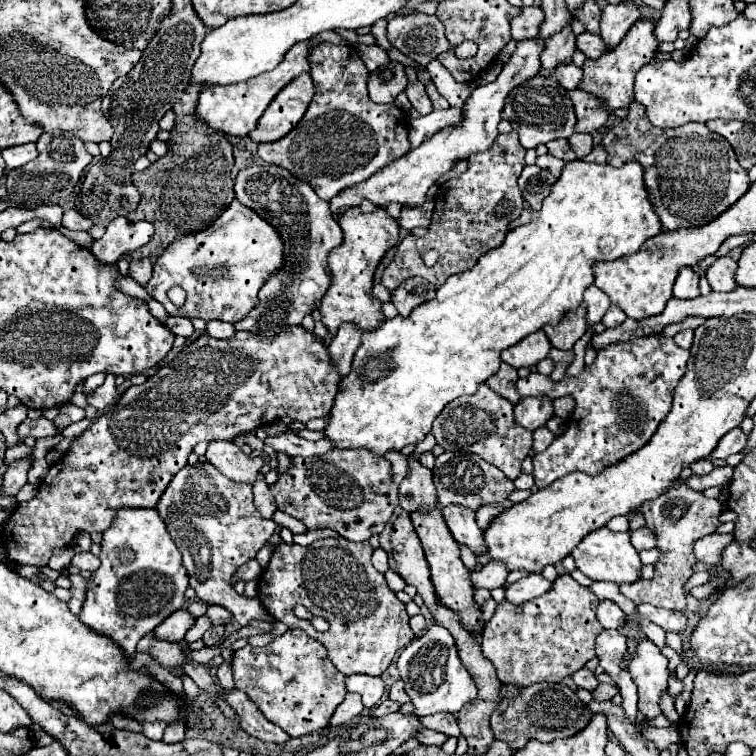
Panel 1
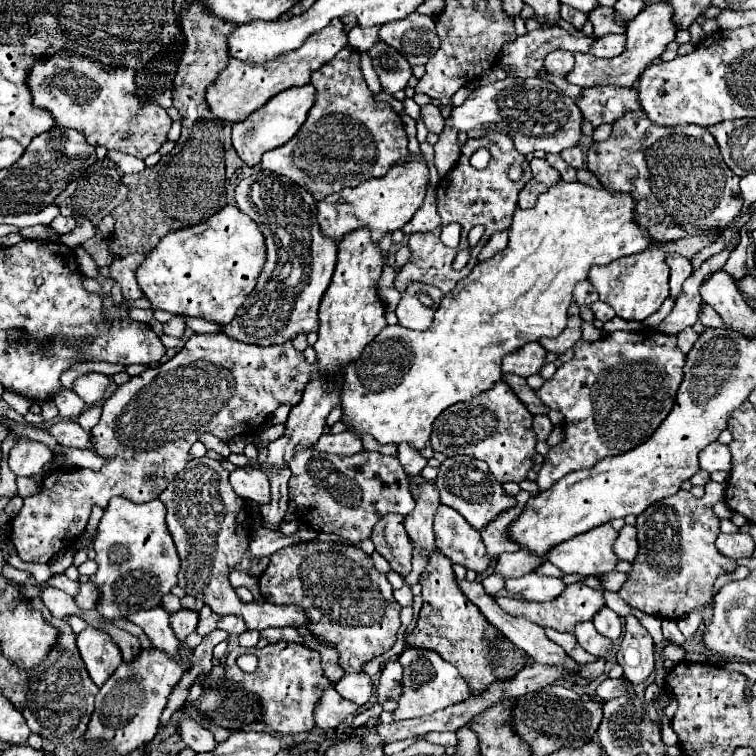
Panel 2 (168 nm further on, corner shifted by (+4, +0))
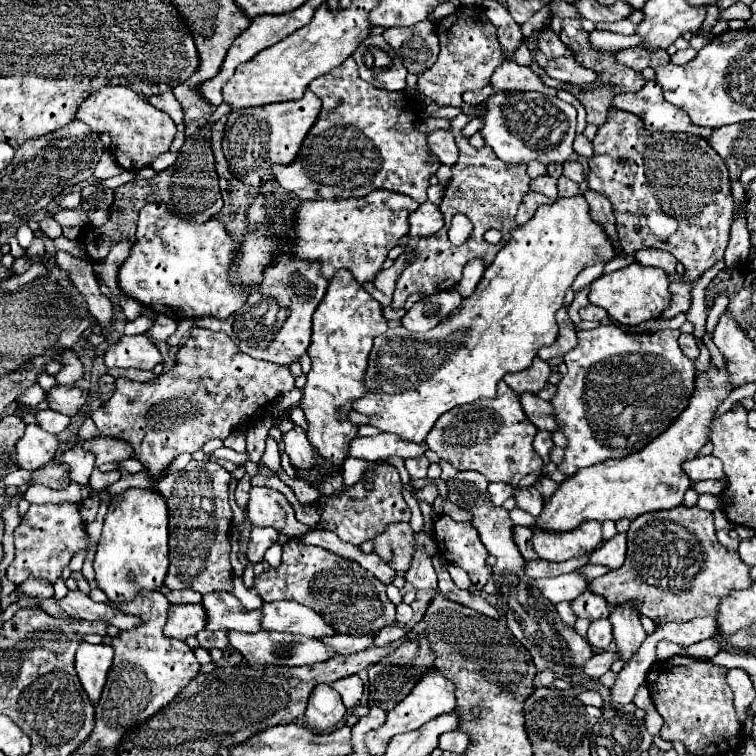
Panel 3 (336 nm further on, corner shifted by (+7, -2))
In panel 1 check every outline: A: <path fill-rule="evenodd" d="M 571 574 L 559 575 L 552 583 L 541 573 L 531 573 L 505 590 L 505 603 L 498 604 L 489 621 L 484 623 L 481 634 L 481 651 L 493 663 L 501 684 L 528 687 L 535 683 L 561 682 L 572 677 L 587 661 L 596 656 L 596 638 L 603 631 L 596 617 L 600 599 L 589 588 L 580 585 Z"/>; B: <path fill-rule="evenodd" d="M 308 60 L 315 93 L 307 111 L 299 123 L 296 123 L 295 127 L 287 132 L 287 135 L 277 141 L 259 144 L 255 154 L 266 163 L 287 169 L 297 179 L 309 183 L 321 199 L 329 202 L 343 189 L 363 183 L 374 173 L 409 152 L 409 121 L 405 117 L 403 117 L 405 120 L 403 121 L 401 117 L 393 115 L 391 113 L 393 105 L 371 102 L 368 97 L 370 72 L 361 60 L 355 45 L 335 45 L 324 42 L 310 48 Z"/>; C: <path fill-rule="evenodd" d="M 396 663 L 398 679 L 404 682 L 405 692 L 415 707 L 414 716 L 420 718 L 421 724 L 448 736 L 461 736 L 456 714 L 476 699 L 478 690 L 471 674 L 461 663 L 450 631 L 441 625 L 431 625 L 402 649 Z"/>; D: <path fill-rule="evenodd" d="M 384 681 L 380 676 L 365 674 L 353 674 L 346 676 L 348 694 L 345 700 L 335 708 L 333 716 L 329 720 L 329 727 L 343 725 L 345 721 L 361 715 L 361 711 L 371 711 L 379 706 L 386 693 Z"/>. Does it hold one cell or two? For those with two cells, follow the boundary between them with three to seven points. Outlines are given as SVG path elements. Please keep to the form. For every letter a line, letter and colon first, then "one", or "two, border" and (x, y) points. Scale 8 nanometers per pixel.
A: two, border (552, 583), (548, 590), (520, 605), (506, 601)
B: one
C: two, border (455, 714), (447, 711), (436, 712), (423, 715), (420, 718)
D: two, border (348, 692), (357, 693), (366, 709)

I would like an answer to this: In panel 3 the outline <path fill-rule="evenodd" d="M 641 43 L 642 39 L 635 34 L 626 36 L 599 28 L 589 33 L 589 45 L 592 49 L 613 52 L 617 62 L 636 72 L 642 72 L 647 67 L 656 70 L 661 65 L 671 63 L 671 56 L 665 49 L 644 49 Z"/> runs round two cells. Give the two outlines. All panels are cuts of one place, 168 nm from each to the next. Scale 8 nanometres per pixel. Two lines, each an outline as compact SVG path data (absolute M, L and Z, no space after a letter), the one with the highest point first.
M599 28L589 33L589 45L595 50L615 52L621 49L641 46L641 43L643 43L642 39L635 34L626 36Z
M641 46L615 51L613 52L613 57L621 65L635 69L636 72L642 72L647 67L656 70L661 65L671 63L671 56L665 49L649 50Z

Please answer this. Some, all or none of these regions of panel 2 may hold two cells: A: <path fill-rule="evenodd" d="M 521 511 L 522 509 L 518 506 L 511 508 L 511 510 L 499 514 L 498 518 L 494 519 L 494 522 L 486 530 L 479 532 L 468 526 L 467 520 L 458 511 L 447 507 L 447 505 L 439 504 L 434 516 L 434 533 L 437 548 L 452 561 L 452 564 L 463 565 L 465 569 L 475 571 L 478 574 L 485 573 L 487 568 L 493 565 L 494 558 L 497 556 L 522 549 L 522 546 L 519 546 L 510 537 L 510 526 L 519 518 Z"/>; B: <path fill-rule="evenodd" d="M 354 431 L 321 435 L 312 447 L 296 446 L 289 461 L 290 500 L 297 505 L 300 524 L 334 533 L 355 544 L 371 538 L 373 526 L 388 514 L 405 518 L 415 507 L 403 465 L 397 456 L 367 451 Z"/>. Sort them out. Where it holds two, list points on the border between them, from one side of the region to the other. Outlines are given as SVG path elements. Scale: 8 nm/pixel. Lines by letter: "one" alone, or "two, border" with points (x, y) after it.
A: two, border (480, 532), (485, 550), (493, 558)
B: two, border (312, 447), (325, 452), (346, 455), (366, 450)

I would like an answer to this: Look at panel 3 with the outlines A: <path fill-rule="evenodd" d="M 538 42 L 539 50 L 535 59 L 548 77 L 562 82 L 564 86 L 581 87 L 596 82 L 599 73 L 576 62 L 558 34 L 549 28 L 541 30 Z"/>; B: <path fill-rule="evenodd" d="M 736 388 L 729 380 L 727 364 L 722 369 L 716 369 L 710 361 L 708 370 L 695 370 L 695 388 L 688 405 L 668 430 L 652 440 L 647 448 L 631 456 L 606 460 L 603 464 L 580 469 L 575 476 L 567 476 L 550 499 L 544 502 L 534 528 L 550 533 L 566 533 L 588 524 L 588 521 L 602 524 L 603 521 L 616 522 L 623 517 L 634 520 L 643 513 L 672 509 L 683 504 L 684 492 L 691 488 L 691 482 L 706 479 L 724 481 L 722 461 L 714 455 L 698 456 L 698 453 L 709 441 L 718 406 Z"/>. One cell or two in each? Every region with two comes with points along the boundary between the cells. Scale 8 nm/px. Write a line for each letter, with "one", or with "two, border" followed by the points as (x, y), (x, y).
A: two, border (539, 49), (547, 58), (555, 58), (568, 53)
B: two, border (697, 456), (686, 460), (682, 464), (684, 472), (691, 481)

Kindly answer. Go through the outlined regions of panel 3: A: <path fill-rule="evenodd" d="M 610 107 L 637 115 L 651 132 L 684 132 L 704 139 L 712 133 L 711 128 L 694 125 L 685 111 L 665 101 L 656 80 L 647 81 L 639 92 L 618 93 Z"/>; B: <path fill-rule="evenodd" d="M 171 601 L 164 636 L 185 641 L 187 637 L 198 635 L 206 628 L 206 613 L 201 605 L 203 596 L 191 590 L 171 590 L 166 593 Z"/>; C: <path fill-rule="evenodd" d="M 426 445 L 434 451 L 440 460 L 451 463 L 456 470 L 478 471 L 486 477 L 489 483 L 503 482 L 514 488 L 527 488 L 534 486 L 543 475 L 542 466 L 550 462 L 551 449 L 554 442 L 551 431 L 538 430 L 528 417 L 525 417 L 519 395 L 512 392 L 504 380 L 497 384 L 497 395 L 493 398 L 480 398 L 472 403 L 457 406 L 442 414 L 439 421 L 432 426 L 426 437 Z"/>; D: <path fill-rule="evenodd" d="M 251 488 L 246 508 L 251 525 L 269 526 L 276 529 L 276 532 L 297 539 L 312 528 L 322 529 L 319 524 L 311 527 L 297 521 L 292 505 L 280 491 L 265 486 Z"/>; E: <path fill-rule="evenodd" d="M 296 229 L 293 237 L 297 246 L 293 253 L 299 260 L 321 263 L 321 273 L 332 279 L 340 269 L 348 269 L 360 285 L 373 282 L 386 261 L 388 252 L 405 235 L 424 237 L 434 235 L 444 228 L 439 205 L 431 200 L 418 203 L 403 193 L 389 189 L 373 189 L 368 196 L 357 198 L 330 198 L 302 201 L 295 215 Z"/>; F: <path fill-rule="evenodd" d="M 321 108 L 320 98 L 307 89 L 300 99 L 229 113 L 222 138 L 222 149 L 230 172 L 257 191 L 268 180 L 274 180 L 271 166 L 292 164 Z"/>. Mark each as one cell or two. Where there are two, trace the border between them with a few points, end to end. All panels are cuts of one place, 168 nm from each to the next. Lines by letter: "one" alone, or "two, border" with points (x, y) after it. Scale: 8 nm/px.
A: one
B: two, border (200, 604), (180, 603), (171, 605)
C: two, border (538, 430), (534, 435), (532, 445), (543, 463)
D: one
E: two, border (421, 204), (408, 217), (408, 234)
F: one

